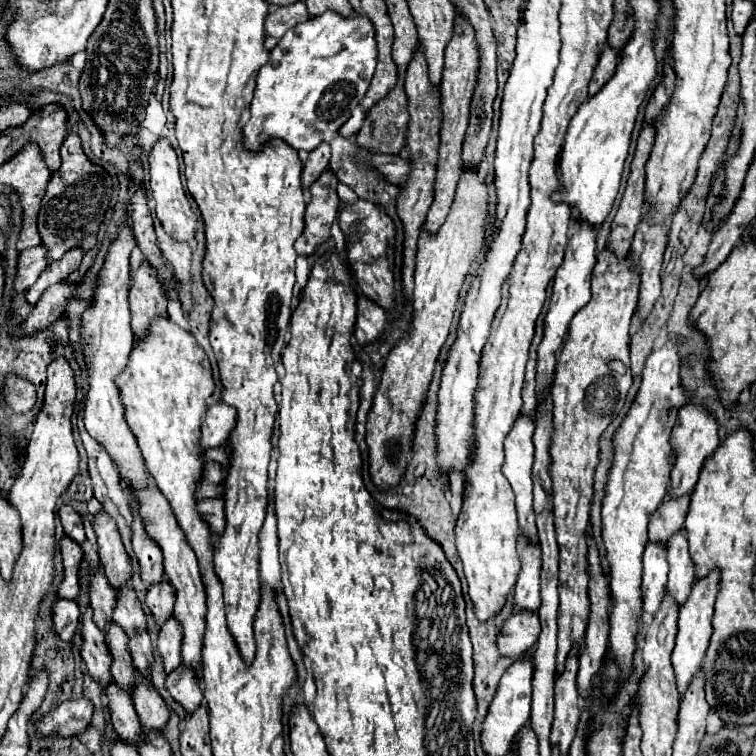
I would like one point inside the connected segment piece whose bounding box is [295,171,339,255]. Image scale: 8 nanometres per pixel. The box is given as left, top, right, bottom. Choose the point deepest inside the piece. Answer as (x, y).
(322, 208)

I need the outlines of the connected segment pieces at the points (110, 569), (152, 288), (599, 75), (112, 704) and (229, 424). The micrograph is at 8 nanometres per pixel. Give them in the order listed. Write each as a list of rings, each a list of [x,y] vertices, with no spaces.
[[[103,511],[95,515],[95,533],[97,533],[97,543],[99,543],[101,563],[105,565],[105,575],[111,587],[119,591],[121,585],[129,583],[133,575],[133,565],[121,543],[121,537],[117,535],[115,521]]]
[[[143,261],[143,265],[137,271],[133,271],[129,303],[131,303],[131,329],[133,329],[135,337],[143,337],[155,317],[167,317],[167,295],[163,291],[163,285],[161,285],[155,269],[147,261]]]
[[[607,45],[601,53],[601,59],[599,59],[599,65],[595,67],[595,73],[593,73],[593,79],[589,83],[589,95],[595,95],[615,73],[615,67],[617,67],[617,53]]]
[[[111,685],[107,691],[107,707],[111,711],[111,723],[117,731],[117,735],[121,739],[125,739],[127,743],[141,743],[141,733],[137,731],[137,727],[141,727],[139,719],[137,719],[137,711],[133,707],[133,699],[129,697],[129,693],[121,691],[117,685]]]
[[[209,401],[209,409],[201,427],[201,447],[219,447],[225,445],[235,429],[235,407],[231,409],[227,403]]]

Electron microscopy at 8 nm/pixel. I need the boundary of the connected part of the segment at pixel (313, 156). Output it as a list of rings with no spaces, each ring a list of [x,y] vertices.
[[[321,143],[319,147],[315,147],[309,155],[307,161],[303,165],[303,189],[307,189],[327,167],[329,167],[329,159],[331,159],[331,151],[329,151],[329,143]]]

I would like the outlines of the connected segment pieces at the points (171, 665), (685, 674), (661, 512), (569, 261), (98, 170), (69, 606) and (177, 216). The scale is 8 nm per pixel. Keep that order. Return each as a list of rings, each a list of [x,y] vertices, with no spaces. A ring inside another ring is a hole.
[[[173,617],[167,619],[165,625],[161,627],[157,647],[159,647],[159,653],[163,655],[165,671],[171,673],[173,669],[177,669],[181,663],[181,627],[173,623]]]
[[[709,571],[707,579],[697,579],[691,587],[689,599],[679,607],[679,633],[677,633],[677,645],[675,645],[675,651],[673,651],[673,669],[675,669],[675,677],[677,677],[679,695],[685,693],[691,677],[701,667],[703,655],[709,647],[713,605],[715,605],[715,597],[717,597],[717,591],[719,591],[719,581],[721,581],[719,575],[721,575],[721,571]]]
[[[669,495],[663,499],[661,507],[657,507],[657,513],[653,513],[649,521],[649,539],[651,541],[667,543],[667,539],[675,531],[683,529],[689,499],[691,495],[687,495],[687,499],[669,499]]]
[[[579,223],[579,229],[577,229],[577,233],[571,235],[571,239],[567,243],[567,249],[565,249],[565,259],[563,259],[563,263],[561,263],[557,275],[555,275],[551,305],[549,305],[549,311],[547,311],[547,317],[545,317],[545,335],[543,335],[543,341],[541,341],[539,349],[537,349],[537,355],[539,355],[539,359],[537,359],[537,401],[543,397],[545,387],[551,385],[555,363],[557,363],[555,353],[563,345],[563,339],[567,335],[571,317],[591,299],[589,281],[591,281],[593,267],[597,263],[595,237],[597,237],[597,231],[591,229],[589,223]]]
[[[79,133],[67,135],[61,145],[61,157],[63,163],[53,173],[39,211],[39,233],[43,245],[49,249],[49,259],[61,259],[61,255],[73,247],[83,247],[85,251],[95,247],[97,231],[113,193],[113,177],[103,167],[91,163],[91,159],[83,153]]]
[[[59,599],[53,607],[53,621],[59,631],[59,637],[63,641],[73,641],[77,629],[79,629],[79,605],[71,599]]]
[[[159,139],[149,155],[149,185],[151,185],[151,193],[157,201],[155,213],[157,219],[161,221],[165,233],[169,237],[173,237],[175,241],[183,241],[183,243],[193,243],[195,241],[195,231],[197,231],[197,215],[183,191],[181,185],[181,173],[179,173],[179,163],[177,163],[177,153],[173,151],[173,147],[169,145],[167,139]]]

